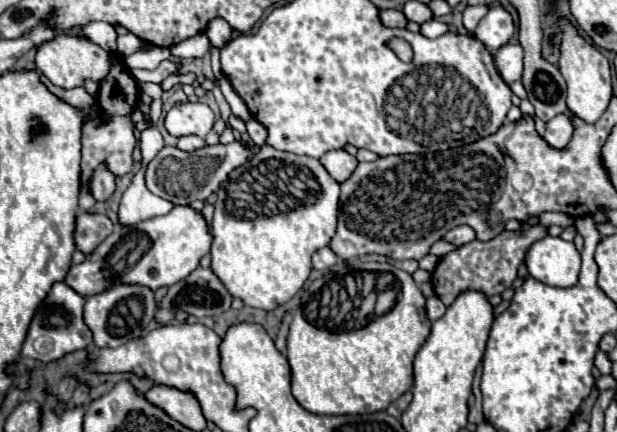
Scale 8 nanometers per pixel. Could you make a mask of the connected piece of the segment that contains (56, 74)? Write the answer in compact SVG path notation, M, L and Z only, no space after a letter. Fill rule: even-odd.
M58 34L52 42L46 42L38 48L38 54L36 54L36 66L44 72L44 76L54 84L54 86L60 86L60 88L78 88L82 86L86 80L92 80L96 84L100 84L108 74L110 74L110 68L112 68L112 54L102 50L100 46L92 44L90 40L86 38L78 38L78 36L64 36L64 34Z

